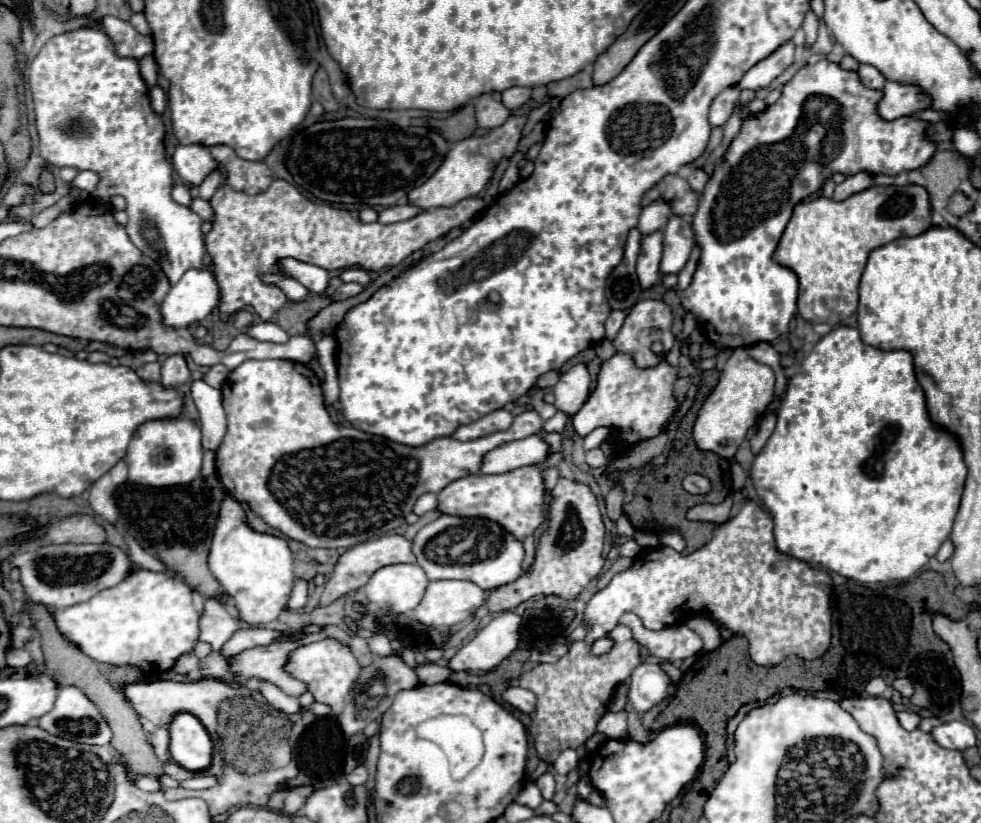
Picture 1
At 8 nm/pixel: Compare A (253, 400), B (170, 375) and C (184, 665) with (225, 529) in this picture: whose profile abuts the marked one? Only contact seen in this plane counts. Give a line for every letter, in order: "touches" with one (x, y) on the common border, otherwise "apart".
A: touches (234, 498)
B: apart
C: apart

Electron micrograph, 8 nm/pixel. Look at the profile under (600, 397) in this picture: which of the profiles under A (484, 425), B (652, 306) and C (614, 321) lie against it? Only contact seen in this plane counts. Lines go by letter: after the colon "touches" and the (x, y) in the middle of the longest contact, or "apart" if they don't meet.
A: apart
B: touches (634, 362)
C: apart

